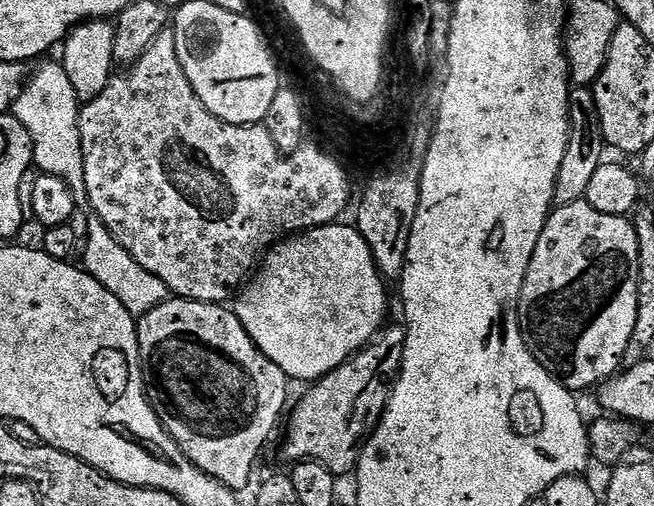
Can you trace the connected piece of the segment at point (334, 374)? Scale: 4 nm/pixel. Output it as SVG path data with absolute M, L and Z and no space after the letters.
M385 326L365 348L360 349L352 359L338 366L313 383L312 388L291 409L288 433L284 436L284 452L292 462L319 460L338 478L355 473L356 461L366 439L366 433L375 428L384 415L392 385L400 372L404 357L404 343L408 337L407 327Z

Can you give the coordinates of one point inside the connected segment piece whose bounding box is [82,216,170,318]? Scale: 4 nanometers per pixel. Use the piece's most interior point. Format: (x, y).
(109, 262)

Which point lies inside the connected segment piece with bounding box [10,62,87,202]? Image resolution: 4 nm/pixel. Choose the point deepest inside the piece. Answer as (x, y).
(48, 106)

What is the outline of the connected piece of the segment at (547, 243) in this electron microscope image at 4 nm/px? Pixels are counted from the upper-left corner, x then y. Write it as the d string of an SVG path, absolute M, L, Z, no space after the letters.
M587 199L573 204L561 204L548 217L542 230L542 238L538 238L538 246L534 246L534 258L530 258L530 266L526 270L526 282L520 295L520 329L524 331L524 341L534 354L538 363L557 377L565 388L580 394L583 388L595 389L604 381L611 379L621 371L620 359L625 359L628 344L634 334L634 322L638 318L638 238L636 226L631 219L614 214L602 214L602 210L594 210Z

